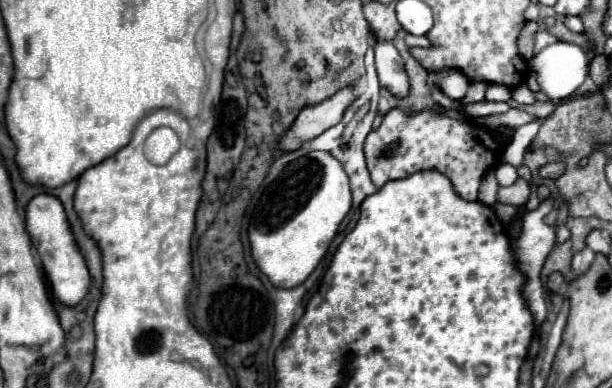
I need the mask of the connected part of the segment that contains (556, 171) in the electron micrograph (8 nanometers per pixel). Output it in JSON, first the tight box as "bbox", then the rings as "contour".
{"bbox":[540,162,566,180],"contour":[[[552,162],[552,164],[546,164],[540,170],[540,176],[544,176],[544,178],[550,178],[552,176],[552,180],[556,180],[556,178],[560,178],[564,174],[564,168],[566,168],[564,162]]]}

